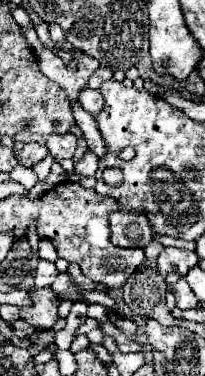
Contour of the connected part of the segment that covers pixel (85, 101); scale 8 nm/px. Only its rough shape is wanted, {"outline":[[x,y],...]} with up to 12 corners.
{"outline":[[85,88],[79,96],[81,106],[97,116],[103,110],[103,96]]}

